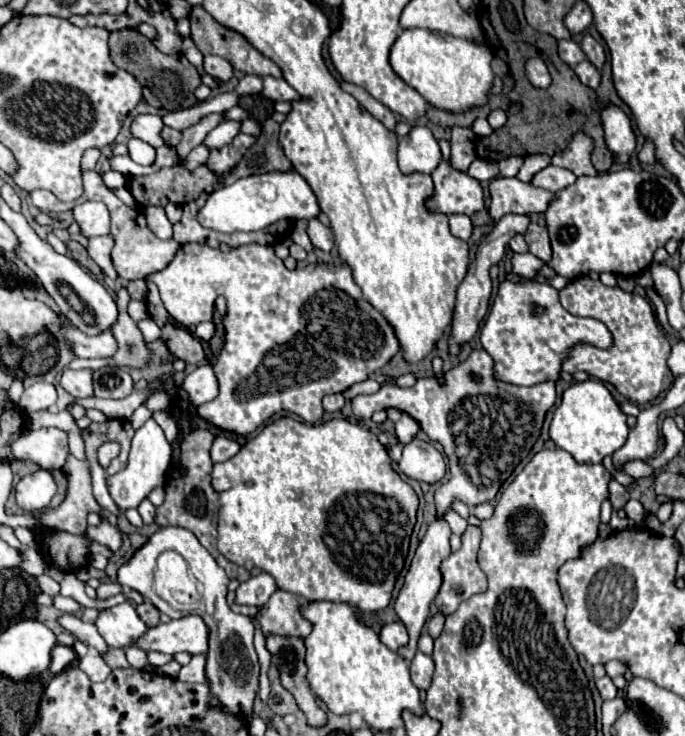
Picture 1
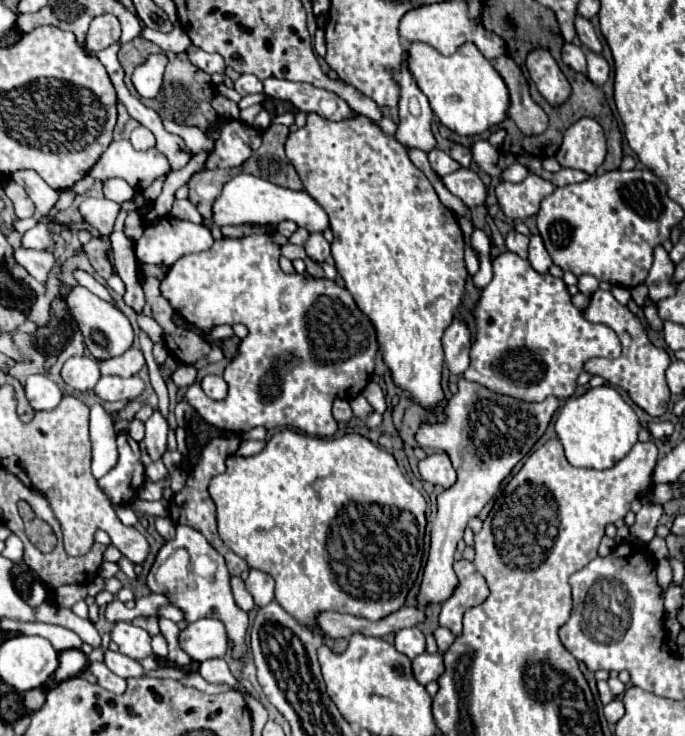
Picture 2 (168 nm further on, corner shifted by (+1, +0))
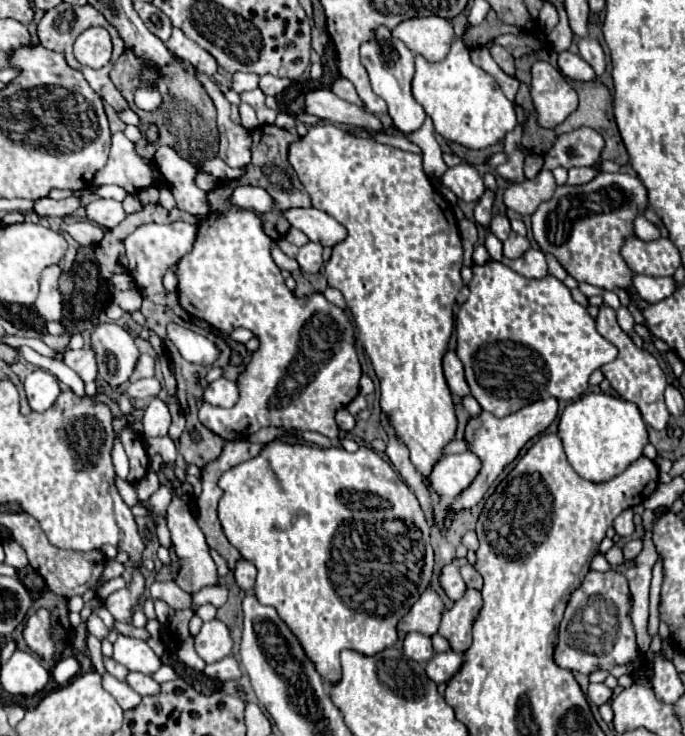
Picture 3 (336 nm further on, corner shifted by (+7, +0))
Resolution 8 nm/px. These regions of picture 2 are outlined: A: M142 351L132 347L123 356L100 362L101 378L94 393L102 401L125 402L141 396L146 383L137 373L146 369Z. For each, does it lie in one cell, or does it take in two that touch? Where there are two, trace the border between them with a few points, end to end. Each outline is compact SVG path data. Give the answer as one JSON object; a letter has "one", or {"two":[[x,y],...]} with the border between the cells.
{"A":{"two":[[101,376],[118,376],[135,376]]}}

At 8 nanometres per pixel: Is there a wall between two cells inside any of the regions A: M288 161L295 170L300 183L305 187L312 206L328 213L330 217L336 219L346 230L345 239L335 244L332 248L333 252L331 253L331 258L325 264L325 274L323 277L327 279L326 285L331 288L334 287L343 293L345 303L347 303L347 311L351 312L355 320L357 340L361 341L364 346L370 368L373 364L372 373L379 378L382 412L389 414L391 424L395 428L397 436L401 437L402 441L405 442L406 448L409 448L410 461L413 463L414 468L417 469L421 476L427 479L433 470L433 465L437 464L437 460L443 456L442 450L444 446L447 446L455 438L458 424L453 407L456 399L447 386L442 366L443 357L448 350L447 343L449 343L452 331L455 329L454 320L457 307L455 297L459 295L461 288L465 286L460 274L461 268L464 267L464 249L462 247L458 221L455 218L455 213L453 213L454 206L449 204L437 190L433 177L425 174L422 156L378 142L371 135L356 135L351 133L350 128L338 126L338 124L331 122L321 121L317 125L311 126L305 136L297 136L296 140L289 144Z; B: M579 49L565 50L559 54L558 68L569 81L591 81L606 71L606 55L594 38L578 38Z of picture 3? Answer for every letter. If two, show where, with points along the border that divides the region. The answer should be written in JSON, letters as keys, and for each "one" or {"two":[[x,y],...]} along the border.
{"A":"one","B":{"two":[[576,50],[590,66],[596,77]]}}

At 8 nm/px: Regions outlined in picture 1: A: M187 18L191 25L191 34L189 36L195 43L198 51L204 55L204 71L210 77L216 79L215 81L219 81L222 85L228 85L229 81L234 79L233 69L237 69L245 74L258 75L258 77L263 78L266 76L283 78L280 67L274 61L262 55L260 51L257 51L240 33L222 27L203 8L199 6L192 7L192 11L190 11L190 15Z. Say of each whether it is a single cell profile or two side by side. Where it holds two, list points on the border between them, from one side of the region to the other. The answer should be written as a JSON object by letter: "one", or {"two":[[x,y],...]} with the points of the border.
{"A":{"two":[[204,56],[207,54],[221,56],[233,68]]}}

